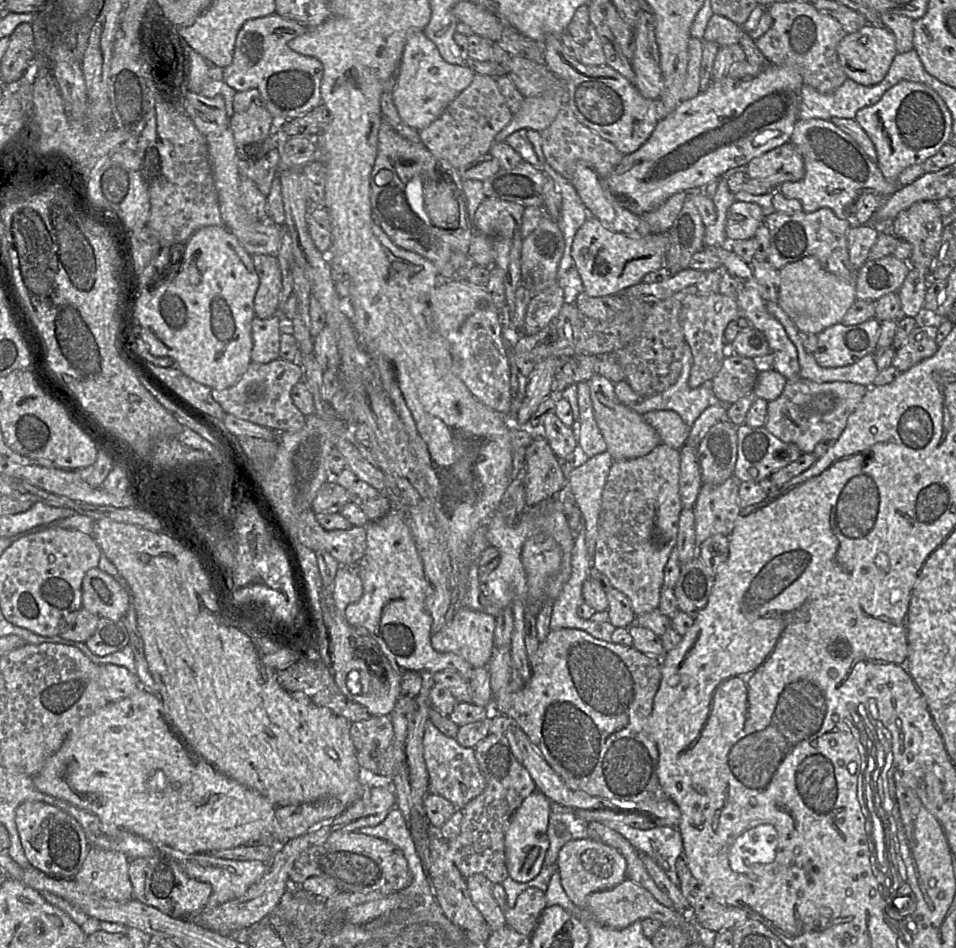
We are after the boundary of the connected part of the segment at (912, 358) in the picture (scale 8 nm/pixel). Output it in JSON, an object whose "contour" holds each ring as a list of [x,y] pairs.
{"contour":[[[917,325],[903,345],[895,351],[891,366],[904,372],[932,357],[939,347],[937,334],[938,328],[936,326]]]}

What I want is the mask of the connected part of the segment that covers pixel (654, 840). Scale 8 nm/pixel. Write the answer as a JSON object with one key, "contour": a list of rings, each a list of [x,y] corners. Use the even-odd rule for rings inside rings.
{"contour":[[[616,820],[603,821],[603,824],[626,838],[639,854],[653,858],[679,886],[676,862],[683,854],[683,840],[677,827],[658,825],[639,829]]]}

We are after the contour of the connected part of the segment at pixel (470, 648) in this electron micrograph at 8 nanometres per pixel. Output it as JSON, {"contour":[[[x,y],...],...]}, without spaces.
{"contour":[[[457,607],[452,620],[432,634],[431,645],[438,652],[449,652],[460,656],[472,667],[487,667],[497,648],[494,638],[495,628],[494,616],[467,607]]]}

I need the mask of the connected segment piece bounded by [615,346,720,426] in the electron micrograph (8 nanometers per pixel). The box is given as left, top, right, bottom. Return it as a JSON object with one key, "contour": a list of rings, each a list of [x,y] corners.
{"contour":[[[686,346],[684,354],[682,356],[681,372],[676,382],[669,388],[651,396],[641,396],[634,392],[629,386],[629,384],[625,380],[623,380],[615,384],[615,394],[620,402],[631,407],[633,410],[635,410],[641,415],[658,410],[673,410],[681,416],[681,418],[687,425],[692,426],[693,422],[707,407],[709,407],[715,402],[720,402],[716,400],[714,396],[711,381],[706,381],[705,383],[696,388],[690,387],[689,377],[692,369],[692,363],[693,357],[690,347]]]}

